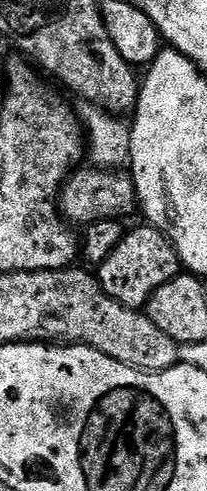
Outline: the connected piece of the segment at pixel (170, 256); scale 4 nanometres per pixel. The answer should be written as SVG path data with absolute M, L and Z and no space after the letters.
M143 227L132 228L119 246L98 265L98 279L104 293L122 306L137 310L147 305L160 286L166 286L166 282L182 272L180 256L172 244L171 235L159 228Z

